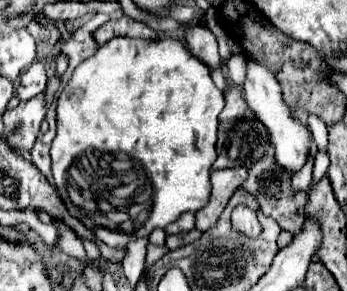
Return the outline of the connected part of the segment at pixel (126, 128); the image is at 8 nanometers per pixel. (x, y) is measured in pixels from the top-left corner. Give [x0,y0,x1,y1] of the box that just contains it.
[50,37,224,247]

